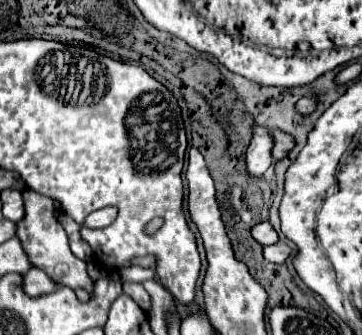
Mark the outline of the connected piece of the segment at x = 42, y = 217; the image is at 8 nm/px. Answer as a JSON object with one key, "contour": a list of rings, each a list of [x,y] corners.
{"contour":[[[25,190],[23,192],[23,200],[25,218],[17,224],[17,238],[21,240],[21,244],[29,252],[29,260],[33,262],[33,266],[45,270],[57,284],[69,286],[73,290],[85,288],[92,296],[94,282],[87,274],[87,262],[79,260],[77,256],[73,256],[73,252],[69,250],[67,234],[65,234],[63,226],[57,222],[55,201],[39,194],[39,192],[33,192],[33,190]]]}

